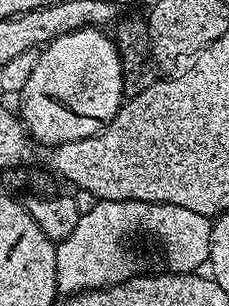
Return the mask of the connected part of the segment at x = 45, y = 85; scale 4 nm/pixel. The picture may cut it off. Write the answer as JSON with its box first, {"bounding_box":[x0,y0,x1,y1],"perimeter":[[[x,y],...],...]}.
{"bounding_box":[19,27,125,146],"perimeter":[[[89,27],[75,29],[66,35],[56,37],[39,50],[34,71],[30,71],[30,79],[26,79],[26,87],[19,98],[19,116],[22,118],[25,129],[28,130],[33,142],[51,146],[52,133],[60,135],[87,135],[98,133],[120,109],[125,100],[122,87],[122,63],[116,50],[116,42],[108,37],[103,28]]]}

